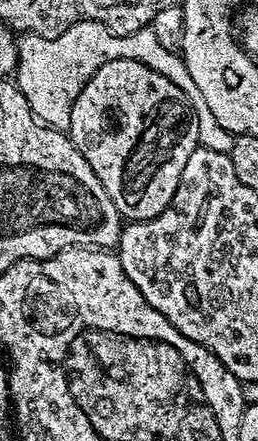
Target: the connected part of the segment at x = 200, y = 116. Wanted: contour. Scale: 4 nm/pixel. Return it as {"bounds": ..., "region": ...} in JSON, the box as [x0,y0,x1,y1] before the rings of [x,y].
{"bounds":[17,20,235,154],"region":[[[84,20],[74,22],[67,29],[59,31],[55,38],[42,38],[40,34],[24,33],[18,39],[17,49],[19,61],[17,63],[17,85],[19,91],[25,96],[29,108],[35,114],[38,121],[55,127],[56,130],[70,131],[71,113],[77,96],[81,96],[81,88],[106,62],[112,62],[118,58],[132,58],[165,76],[189,100],[189,104],[195,113],[195,119],[199,125],[199,146],[204,150],[230,154],[235,135],[221,128],[217,124],[217,116],[209,112],[209,104],[205,104],[205,96],[201,96],[201,88],[189,76],[189,68],[185,64],[182,53],[165,48],[157,40],[157,32],[150,28],[138,30],[132,34],[114,34],[105,24]]]}

